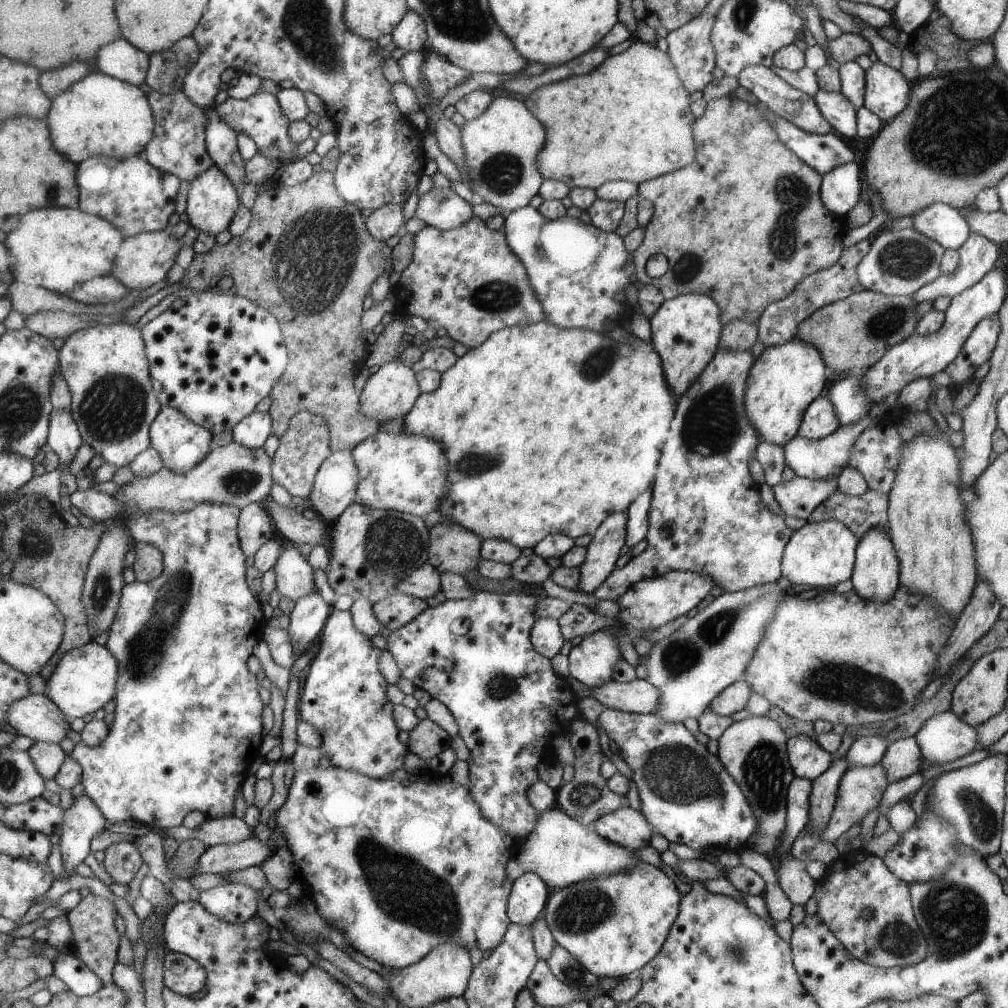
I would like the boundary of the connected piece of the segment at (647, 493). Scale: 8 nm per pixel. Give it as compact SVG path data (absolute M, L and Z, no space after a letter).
M648 486L628 508L626 514L629 514L629 520L626 522L626 548L631 549L636 546L640 540L646 538L648 532L648 518L652 498L652 487Z

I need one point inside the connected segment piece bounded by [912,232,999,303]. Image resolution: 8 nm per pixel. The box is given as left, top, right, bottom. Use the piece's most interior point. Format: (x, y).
(977, 256)

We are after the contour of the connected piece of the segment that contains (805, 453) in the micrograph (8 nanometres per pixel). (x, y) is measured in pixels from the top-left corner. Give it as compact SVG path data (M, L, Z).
M873 403L873 408L866 414L862 420L858 420L856 424L852 422L850 426L840 425L830 436L820 440L808 440L802 436L796 436L788 445L784 445L785 462L794 470L795 476L806 477L810 480L832 480L832 476L836 476L846 466L846 460L852 452L852 446L856 442L856 438L866 432L866 428L878 424L880 418L886 415L890 408L884 404Z

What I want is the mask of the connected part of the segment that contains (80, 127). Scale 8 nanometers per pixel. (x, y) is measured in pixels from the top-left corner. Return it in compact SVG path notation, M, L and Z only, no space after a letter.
M102 71L90 73L53 99L48 119L58 150L78 164L92 157L126 160L143 154L157 128L152 104L148 104L146 94L138 86Z

